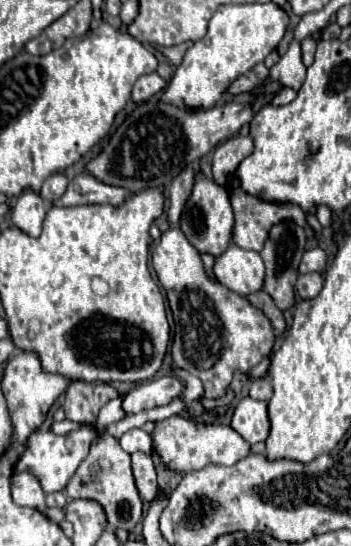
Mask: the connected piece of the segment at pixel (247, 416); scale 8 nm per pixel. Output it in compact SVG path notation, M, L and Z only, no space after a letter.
M249 396L241 398L235 406L231 428L243 436L249 444L263 442L269 436L269 418L267 418L267 402L253 400Z

